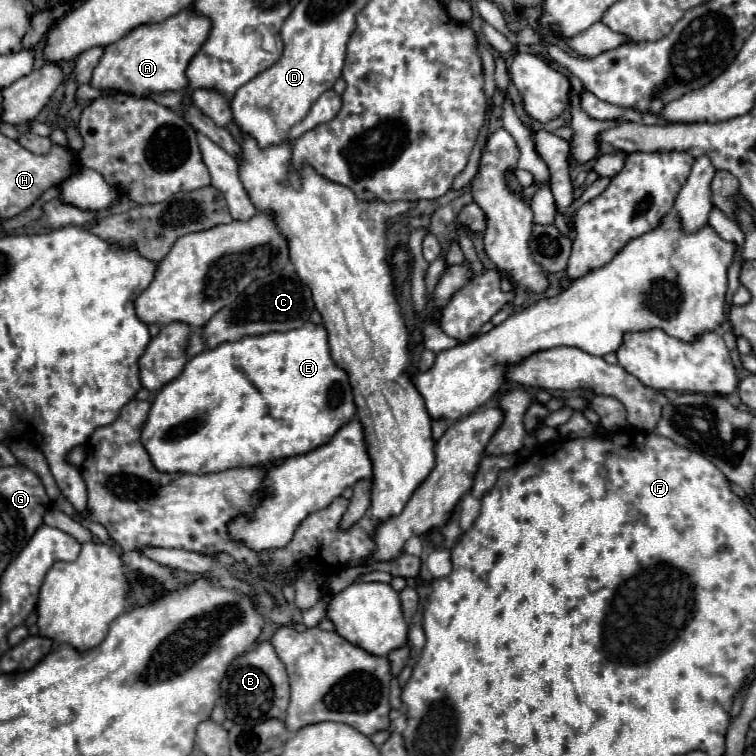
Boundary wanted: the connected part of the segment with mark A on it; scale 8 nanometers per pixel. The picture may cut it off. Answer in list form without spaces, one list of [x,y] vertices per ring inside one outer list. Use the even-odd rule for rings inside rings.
[[[181,10],[165,22],[139,26],[115,44],[105,46],[105,54],[93,70],[89,86],[105,94],[131,94],[143,98],[145,92],[177,92],[187,86],[185,68],[189,60],[197,54],[201,44],[209,34],[209,20],[201,14],[191,14],[191,10]]]

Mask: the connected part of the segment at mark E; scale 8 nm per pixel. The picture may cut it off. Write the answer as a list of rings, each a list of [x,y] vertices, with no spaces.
[[[303,324],[301,328],[293,330],[293,332],[269,332],[269,334],[261,334],[261,336],[245,336],[237,342],[223,342],[217,348],[207,348],[205,352],[193,356],[183,372],[171,380],[169,384],[165,384],[153,398],[151,402],[151,410],[147,416],[147,422],[141,428],[141,444],[145,446],[145,450],[149,452],[153,466],[159,472],[187,472],[187,474],[209,474],[209,472],[223,472],[229,468],[253,468],[253,466],[261,466],[267,468],[277,460],[285,460],[291,456],[299,456],[305,452],[311,452],[315,448],[319,448],[321,444],[327,444],[335,432],[345,426],[347,422],[351,422],[355,418],[355,404],[353,404],[353,394],[351,394],[351,386],[349,386],[349,378],[347,374],[335,366],[335,362],[331,360],[329,354],[329,346],[327,346],[327,332],[325,328],[319,324]]]

